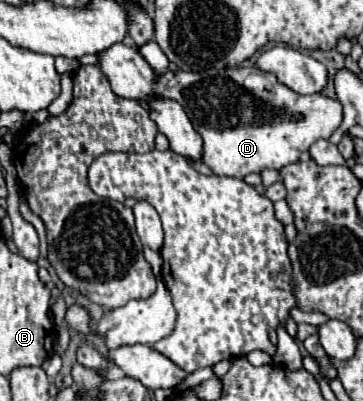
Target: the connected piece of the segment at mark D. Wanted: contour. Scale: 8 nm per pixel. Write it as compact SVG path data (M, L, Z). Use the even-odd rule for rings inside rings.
M114 44L98 56L100 56L100 68L110 80L114 94L122 98L132 98L132 100L144 100L144 102L150 96L176 100L186 110L194 128L204 138L202 162L210 166L212 172L218 176L244 178L246 174L262 172L264 168L280 170L282 166L296 162L300 154L308 150L318 138L330 138L332 132L342 122L342 104L338 100L326 98L324 94L312 94L312 96L296 94L284 84L276 82L272 74L264 74L258 68L224 68L224 70L206 70L206 72L184 72L184 70L170 72L168 70L164 74L156 74L150 68L150 64L142 58L142 54L138 54L138 48L128 46L128 44ZM250 74L264 74L264 90L260 96L254 96L244 88L244 82Z

